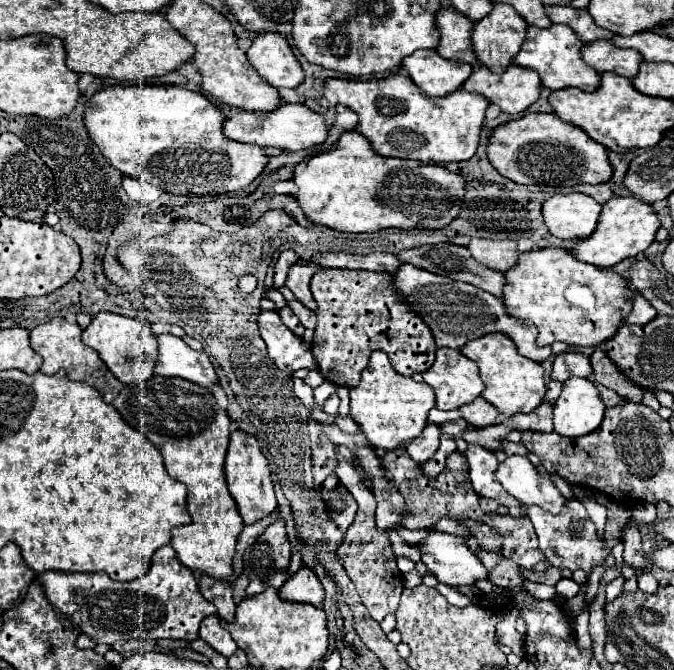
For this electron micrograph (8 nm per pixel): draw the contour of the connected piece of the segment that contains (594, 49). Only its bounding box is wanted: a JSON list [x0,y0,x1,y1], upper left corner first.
[580,40,642,80]

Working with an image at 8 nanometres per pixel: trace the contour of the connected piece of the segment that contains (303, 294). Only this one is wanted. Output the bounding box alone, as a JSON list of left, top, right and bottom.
[286,262,324,310]

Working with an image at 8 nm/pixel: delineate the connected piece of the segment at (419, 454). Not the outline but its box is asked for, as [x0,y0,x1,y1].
[404,424,440,464]

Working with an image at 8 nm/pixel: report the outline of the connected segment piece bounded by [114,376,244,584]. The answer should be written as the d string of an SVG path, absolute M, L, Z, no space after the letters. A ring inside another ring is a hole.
M162 376L124 386L114 400L114 408L128 426L142 432L160 450L168 474L186 484L186 508L192 516L192 524L174 526L172 530L172 548L178 560L192 572L204 572L210 578L234 584L234 556L244 520L224 480L224 456L230 436L230 418L226 410L216 404L210 390L182 378Z

